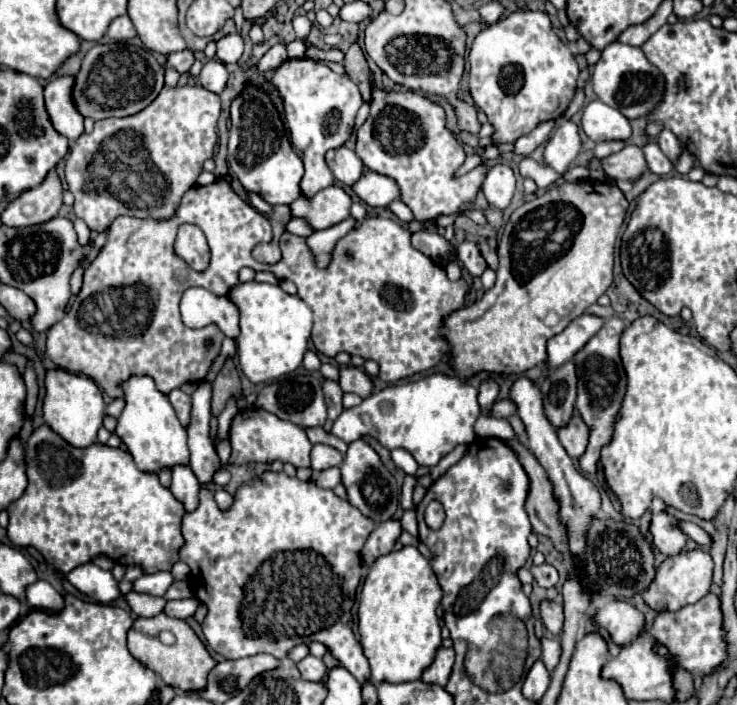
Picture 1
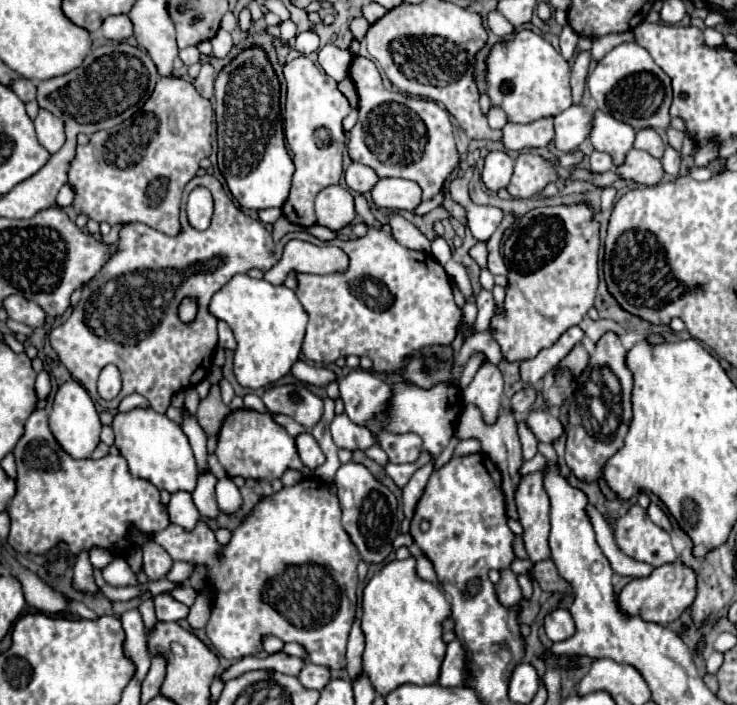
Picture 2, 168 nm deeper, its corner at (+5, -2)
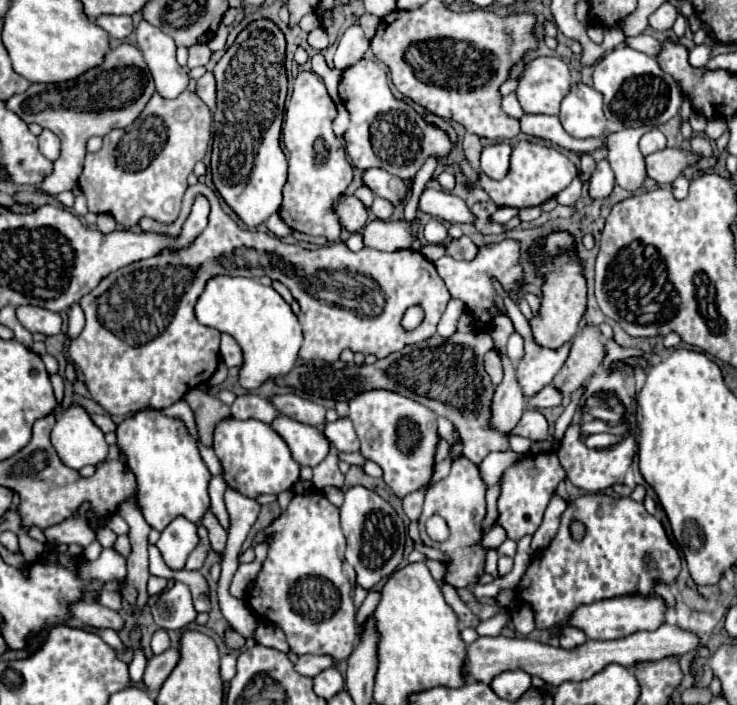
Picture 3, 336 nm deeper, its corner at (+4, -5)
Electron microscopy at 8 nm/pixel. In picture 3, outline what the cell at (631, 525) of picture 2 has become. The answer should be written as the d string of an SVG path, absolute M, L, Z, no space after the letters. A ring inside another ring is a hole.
M585 493L567 503L557 535L549 547L533 555L515 593L519 601L533 609L537 629L551 629L561 625L579 605L623 595L651 595L655 583L671 585L679 571L677 549L667 539L661 521L649 515L643 503L631 497ZM573 519L585 523L587 533L581 541L575 541L569 533Z

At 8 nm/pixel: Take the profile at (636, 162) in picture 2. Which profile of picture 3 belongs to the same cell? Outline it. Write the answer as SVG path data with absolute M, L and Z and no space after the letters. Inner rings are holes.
M665 147L645 157L647 161L647 175L655 179L659 185L673 183L687 167L701 161L701 155L695 151L687 151L681 147Z

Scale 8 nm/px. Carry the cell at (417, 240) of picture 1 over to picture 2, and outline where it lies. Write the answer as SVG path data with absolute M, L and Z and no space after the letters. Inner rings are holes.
M390 214L388 220L390 220L392 232L394 232L394 238L398 240L398 244L402 244L410 250L420 250L426 254L430 252L430 240L416 226L412 226L408 220L404 220L398 214Z

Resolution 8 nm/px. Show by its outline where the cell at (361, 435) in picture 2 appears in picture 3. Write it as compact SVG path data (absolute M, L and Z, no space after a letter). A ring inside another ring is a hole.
M337 419L333 423L325 423L323 435L337 451L347 451L347 453L359 451L359 439L351 419Z

